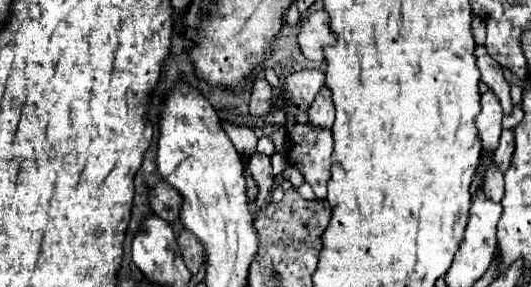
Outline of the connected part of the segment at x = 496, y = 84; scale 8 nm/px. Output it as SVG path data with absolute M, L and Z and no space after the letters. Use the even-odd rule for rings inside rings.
M485 45L475 47L475 59L477 59L479 71L481 71L481 81L499 97L499 101L505 109L505 115L509 115L511 109L513 109L513 103L511 103L511 97L509 97L509 83L503 77L501 65L495 59L489 57Z

